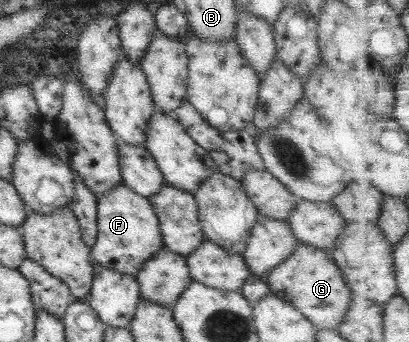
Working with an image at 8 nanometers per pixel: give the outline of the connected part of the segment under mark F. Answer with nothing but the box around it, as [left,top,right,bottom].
[90,183,164,277]

